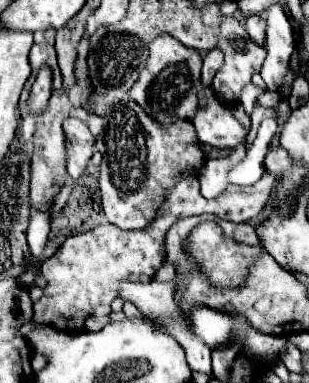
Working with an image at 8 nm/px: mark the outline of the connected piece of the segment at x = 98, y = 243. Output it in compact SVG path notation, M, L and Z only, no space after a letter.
M265 173L255 185L251 187L237 187L229 185L227 191L215 199L205 199L199 191L197 177L181 179L167 195L165 203L159 207L157 217L149 227L139 231L121 231L111 223L103 223L93 231L67 237L61 249L43 263L43 277L47 281L43 289L43 297L35 303L33 319L39 323L53 325L59 331L77 333L77 331L99 331L109 323L109 305L117 297L115 283L119 279L129 281L151 281L157 269L163 265L165 257L161 251L165 249L165 235L169 227L187 215L201 215L213 213L219 219L243 223L261 213L267 205L271 191L277 185L277 175Z

